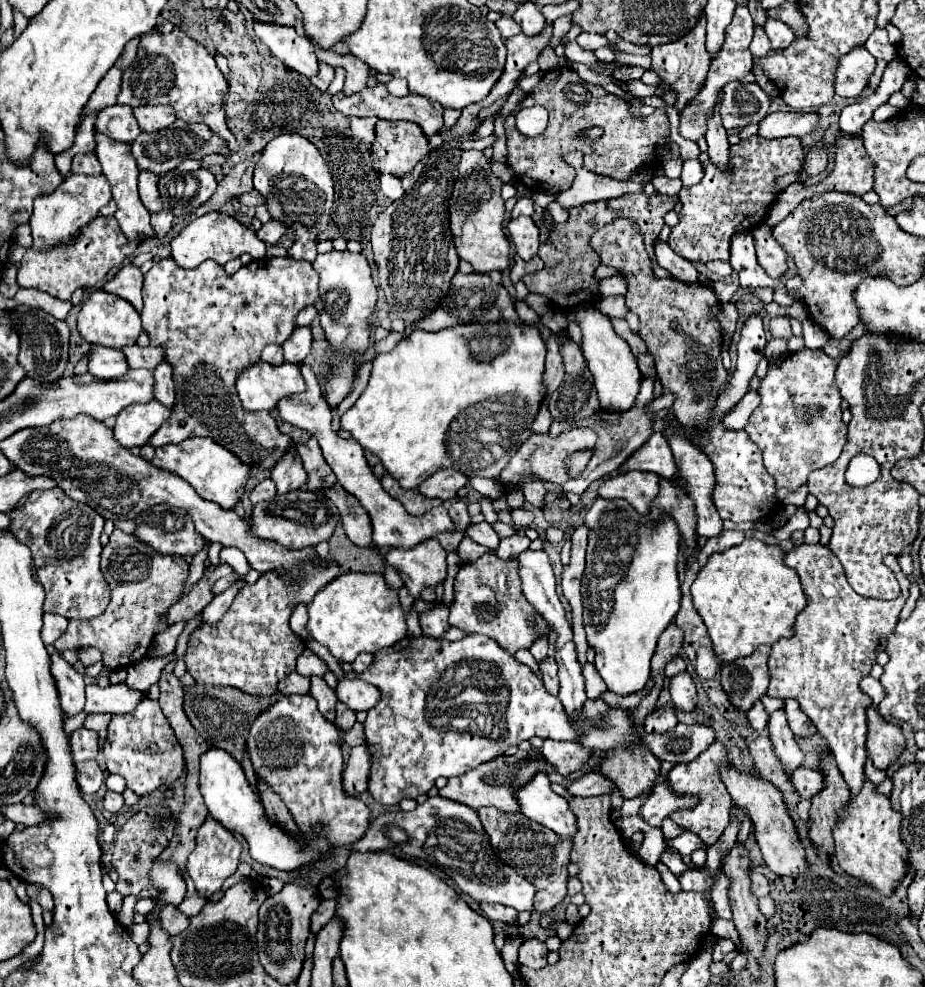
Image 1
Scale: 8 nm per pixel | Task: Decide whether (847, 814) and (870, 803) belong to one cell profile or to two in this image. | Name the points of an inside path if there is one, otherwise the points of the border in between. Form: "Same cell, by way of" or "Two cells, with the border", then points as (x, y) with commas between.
Same cell, by way of (863, 813)

